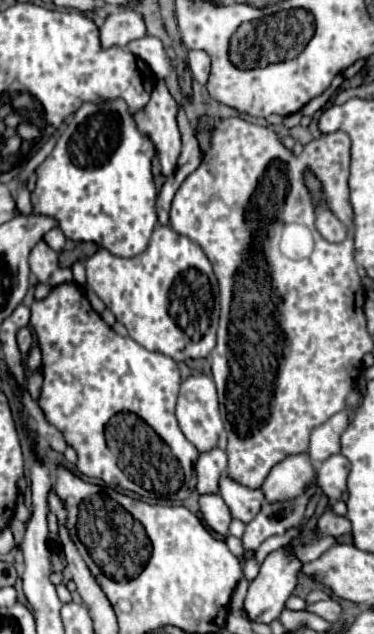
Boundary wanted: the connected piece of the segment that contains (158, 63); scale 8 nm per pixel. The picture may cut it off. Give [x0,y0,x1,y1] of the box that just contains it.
[126,36,174,78]

